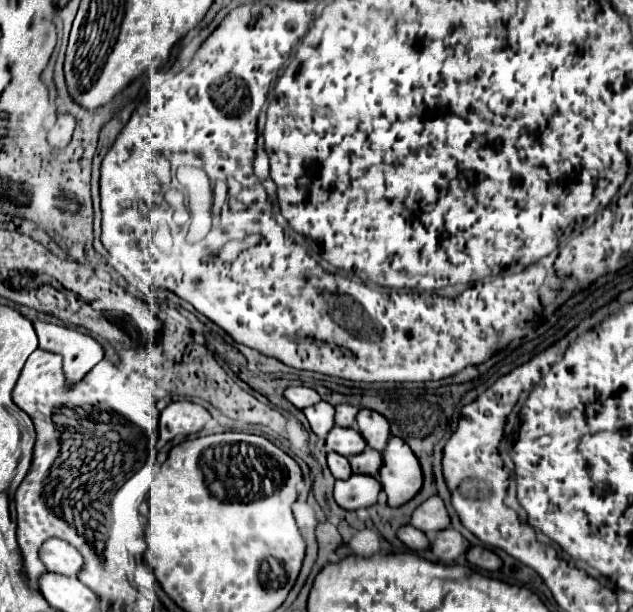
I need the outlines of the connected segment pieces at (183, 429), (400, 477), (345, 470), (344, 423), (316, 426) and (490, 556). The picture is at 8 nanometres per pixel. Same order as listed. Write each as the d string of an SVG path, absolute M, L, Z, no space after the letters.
M174 401L160 413L160 439L170 441L176 435L198 433L210 419L210 413L192 401Z
M392 437L384 449L384 467L378 473L390 507L408 503L422 489L422 467L412 449L398 437Z
M328 453L328 467L336 479L348 479L352 475L348 459L338 453Z
M336 405L336 425L338 427L356 427L358 407L354 405Z
M326 401L316 403L314 407L306 407L304 415L310 423L310 429L318 435L318 437L326 437L328 431L334 427L334 407Z
M470 547L468 561L472 565L476 565L476 567L486 569L486 571L498 571L502 567L502 559L494 551L490 551L486 547Z

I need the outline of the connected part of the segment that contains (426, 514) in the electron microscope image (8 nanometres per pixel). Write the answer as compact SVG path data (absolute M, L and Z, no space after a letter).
M436 495L430 497L428 501L424 501L412 515L410 525L414 525L416 529L424 531L426 535L434 535L436 531L442 531L450 525L450 515L446 511L444 501Z

